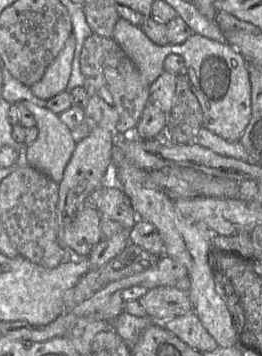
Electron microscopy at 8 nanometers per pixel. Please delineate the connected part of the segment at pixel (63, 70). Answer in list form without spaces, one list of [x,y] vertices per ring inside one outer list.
[[[71,35],[65,46],[46,68],[42,78],[30,86],[31,92],[38,98],[48,100],[66,90],[72,70],[76,40]]]

